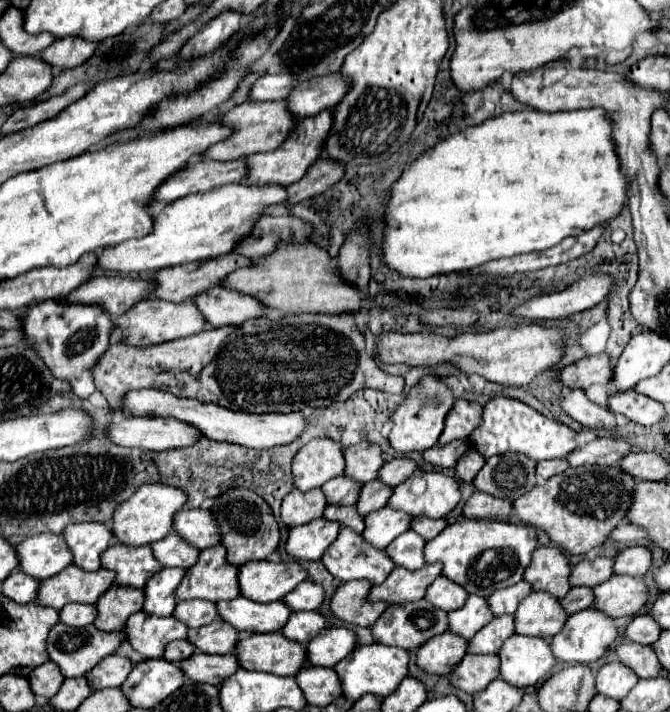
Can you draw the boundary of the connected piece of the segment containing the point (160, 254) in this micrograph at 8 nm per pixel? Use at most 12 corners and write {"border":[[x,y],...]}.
{"border":[[232,183],[172,201],[96,267],[140,273],[226,255],[286,201]]}

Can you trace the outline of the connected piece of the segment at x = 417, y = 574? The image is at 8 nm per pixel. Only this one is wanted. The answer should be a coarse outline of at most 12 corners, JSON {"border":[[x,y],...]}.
{"border":[[440,563],[418,571],[396,567],[370,601],[420,601],[442,573]]}

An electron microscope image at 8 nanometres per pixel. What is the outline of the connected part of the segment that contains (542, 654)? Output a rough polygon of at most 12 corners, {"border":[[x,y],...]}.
{"border":[[514,633],[498,651],[500,677],[530,687],[556,665],[544,637]]}

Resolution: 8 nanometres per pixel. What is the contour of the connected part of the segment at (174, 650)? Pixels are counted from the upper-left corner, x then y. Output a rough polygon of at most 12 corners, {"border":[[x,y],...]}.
{"border":[[172,641],[164,659],[180,663],[196,651],[190,641]]}

